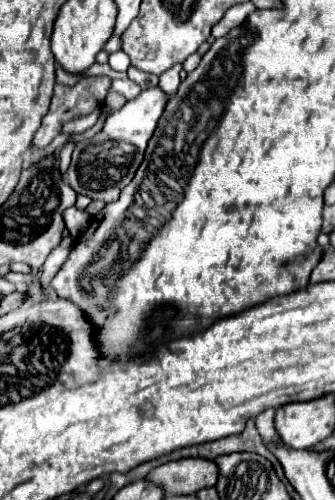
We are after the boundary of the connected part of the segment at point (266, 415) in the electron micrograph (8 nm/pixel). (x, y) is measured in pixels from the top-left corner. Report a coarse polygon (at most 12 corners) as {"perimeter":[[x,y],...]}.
{"perimeter":[[269,408],[255,419],[265,442],[280,442],[274,427],[275,409]]}

